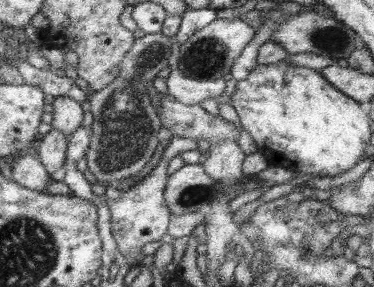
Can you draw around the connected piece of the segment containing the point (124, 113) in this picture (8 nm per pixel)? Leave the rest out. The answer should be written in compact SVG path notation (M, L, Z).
M164 33L140 37L126 53L122 63L118 63L118 73L114 81L102 91L96 91L88 97L94 123L84 159L88 171L96 177L96 183L114 183L118 179L136 175L150 161L160 139L168 135L160 127L160 119L156 115L148 89L156 79L158 71L168 67L170 63L168 57L174 53L170 45L172 43Z

